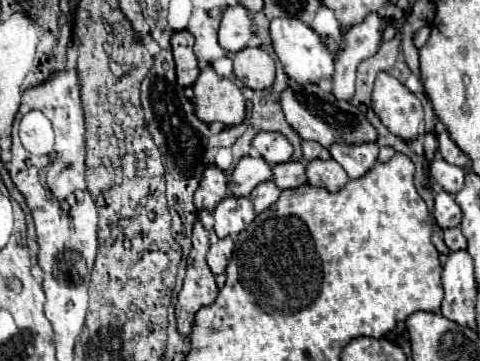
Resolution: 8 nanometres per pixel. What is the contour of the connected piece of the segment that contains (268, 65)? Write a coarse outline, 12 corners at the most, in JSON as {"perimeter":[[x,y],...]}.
{"perimeter":[[262,48],[234,54],[234,76],[252,90],[268,88],[274,60]]}

